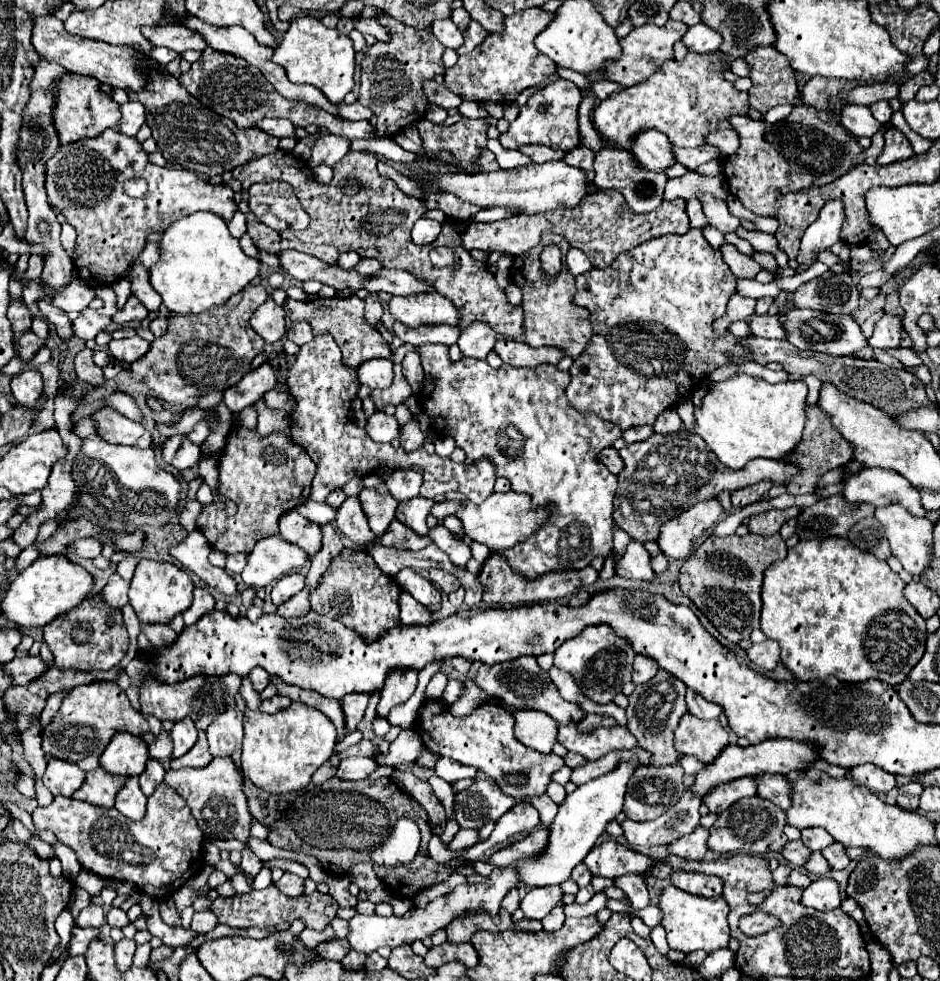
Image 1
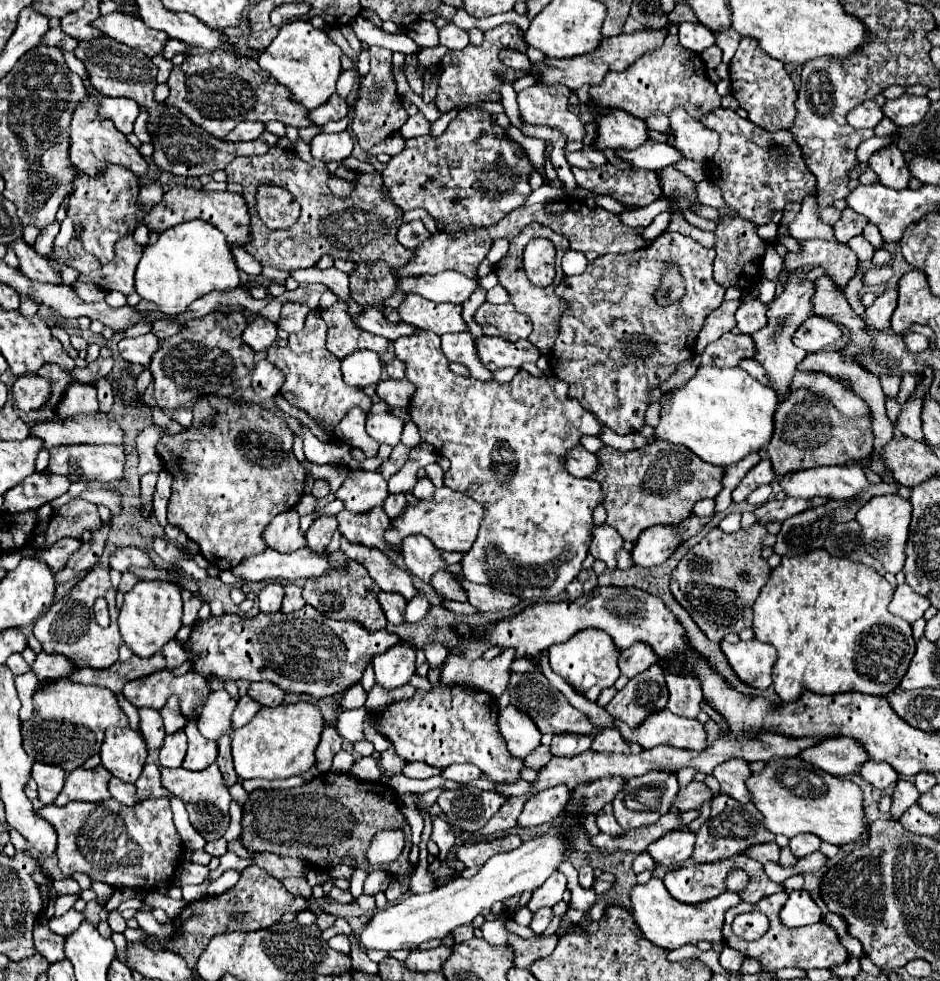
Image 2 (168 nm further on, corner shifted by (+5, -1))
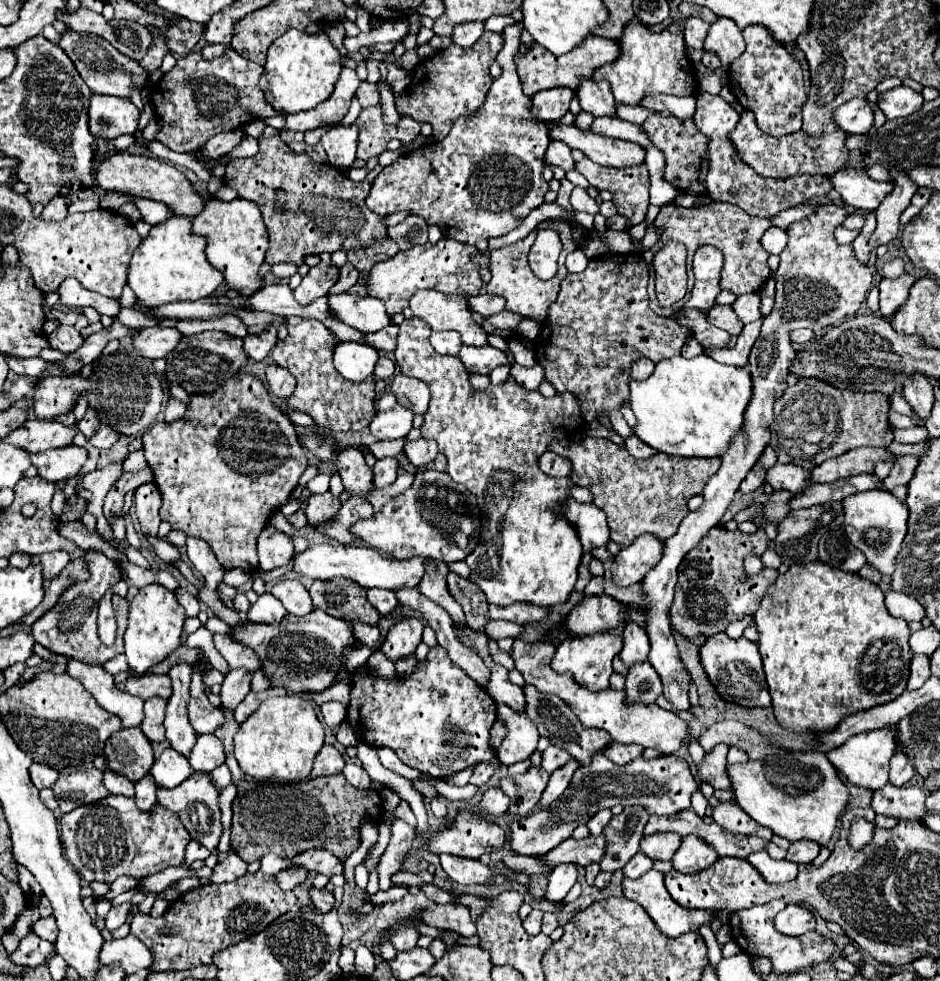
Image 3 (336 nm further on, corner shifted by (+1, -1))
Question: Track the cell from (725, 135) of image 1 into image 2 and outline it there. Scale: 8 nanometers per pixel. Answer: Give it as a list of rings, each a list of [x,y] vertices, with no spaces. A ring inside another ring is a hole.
[[[674,107],[668,117],[672,129],[676,129],[674,147],[692,161],[708,163],[718,149],[718,133],[700,125],[698,119],[690,117],[682,107]]]

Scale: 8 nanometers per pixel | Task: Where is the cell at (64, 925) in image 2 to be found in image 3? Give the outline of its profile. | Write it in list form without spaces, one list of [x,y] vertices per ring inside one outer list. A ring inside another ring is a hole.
[[[46,917],[46,919],[40,919],[32,925],[32,931],[38,935],[38,937],[44,937],[48,939],[50,943],[56,943],[56,921],[54,917]]]

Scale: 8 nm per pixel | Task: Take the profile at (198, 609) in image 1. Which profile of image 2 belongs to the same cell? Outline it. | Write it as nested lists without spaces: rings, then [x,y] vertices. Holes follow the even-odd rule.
[[[182,591],[182,603],[184,603],[184,617],[182,617],[182,625],[190,625],[198,619],[198,611],[202,607],[202,601],[198,595],[190,593],[190,591]]]

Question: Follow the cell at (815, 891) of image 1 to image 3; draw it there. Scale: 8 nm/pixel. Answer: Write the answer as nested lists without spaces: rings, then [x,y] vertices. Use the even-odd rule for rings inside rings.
[[[798,903],[786,905],[786,909],[776,915],[776,929],[784,935],[798,937],[806,931],[812,931],[814,927],[816,927],[816,919],[812,911],[808,911],[804,905]]]

